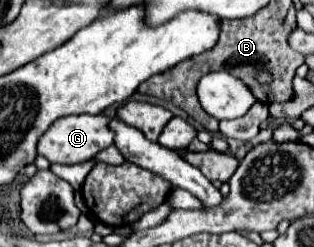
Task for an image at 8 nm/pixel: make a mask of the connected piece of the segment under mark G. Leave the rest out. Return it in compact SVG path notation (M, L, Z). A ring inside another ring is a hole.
M69 115L61 121L55 121L39 139L37 151L47 157L51 163L83 163L93 159L99 151L107 149L113 143L113 129L109 127L111 117L101 115Z

